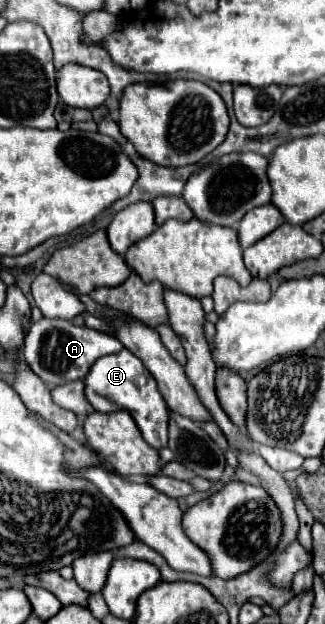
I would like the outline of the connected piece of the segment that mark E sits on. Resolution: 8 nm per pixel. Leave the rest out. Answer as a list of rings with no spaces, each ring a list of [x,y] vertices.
[[[121,350],[119,354],[111,354],[99,358],[89,370],[85,378],[85,396],[91,402],[93,410],[97,412],[113,412],[113,410],[127,410],[133,420],[137,422],[145,442],[153,448],[165,448],[168,444],[169,406],[161,396],[155,378],[143,366],[143,362],[131,354],[129,350]]]

